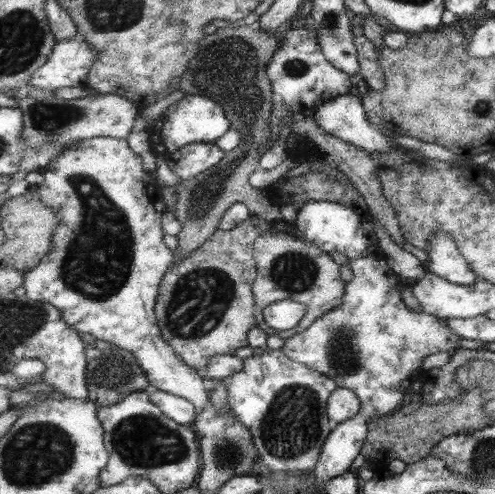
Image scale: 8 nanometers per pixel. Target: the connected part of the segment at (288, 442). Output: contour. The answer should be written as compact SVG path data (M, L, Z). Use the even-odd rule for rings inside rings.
M266 349L260 355L251 355L244 359L243 369L232 376L223 379L229 392L229 406L236 418L247 428L250 428L254 444L261 459L276 475L283 476L287 472L315 469L318 466L323 446L331 435L334 423L328 416L328 403L331 395L339 387L333 378L315 371L286 353L278 350Z

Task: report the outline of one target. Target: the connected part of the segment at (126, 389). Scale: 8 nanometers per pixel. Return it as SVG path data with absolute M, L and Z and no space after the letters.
M114 345L111 349L103 350L103 356L99 359L88 361L87 385L90 389L89 400L99 404L99 407L109 407L120 404L133 391L145 391L150 385L150 380L133 353Z

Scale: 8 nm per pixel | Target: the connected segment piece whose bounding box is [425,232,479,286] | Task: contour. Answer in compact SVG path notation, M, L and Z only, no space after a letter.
M439 232L431 240L429 248L429 260L425 264L426 269L450 280L453 284L475 286L478 273L474 271L470 261L463 256L459 246L447 232Z

